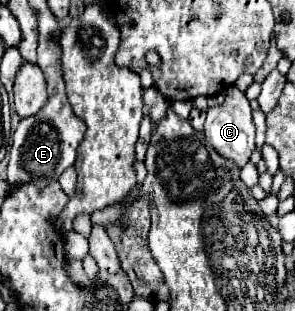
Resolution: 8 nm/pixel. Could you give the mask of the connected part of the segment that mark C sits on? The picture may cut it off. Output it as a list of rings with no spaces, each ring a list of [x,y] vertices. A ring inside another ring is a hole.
[[[230,87],[226,91],[226,99],[222,105],[208,109],[208,119],[204,125],[204,135],[208,137],[208,145],[216,149],[222,157],[234,161],[238,167],[244,167],[254,151],[254,123],[252,123],[252,109],[246,95],[238,87]]]

